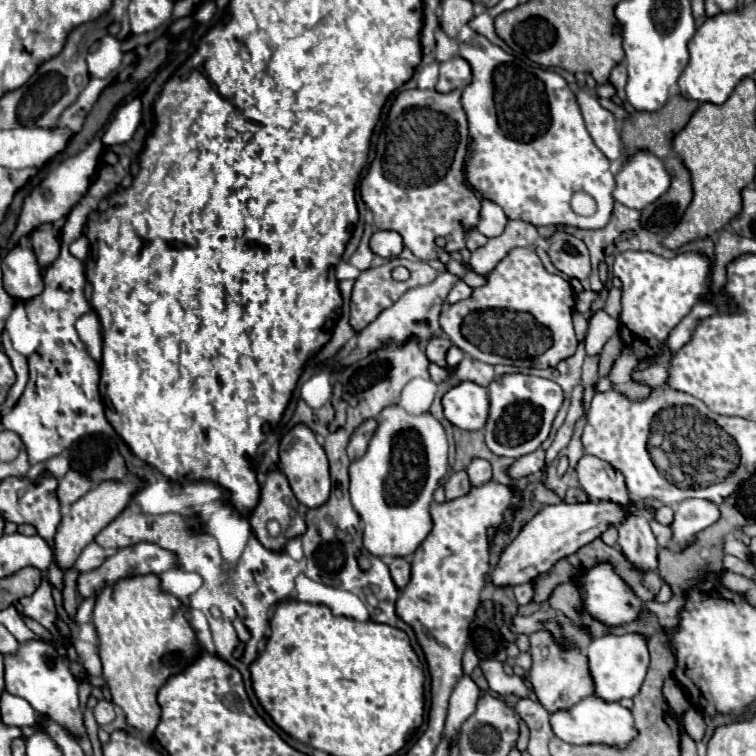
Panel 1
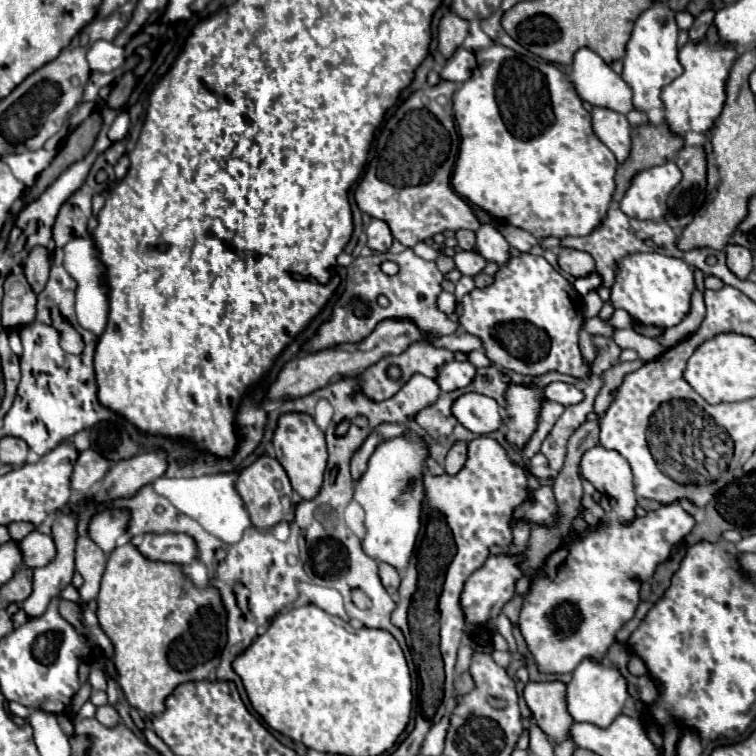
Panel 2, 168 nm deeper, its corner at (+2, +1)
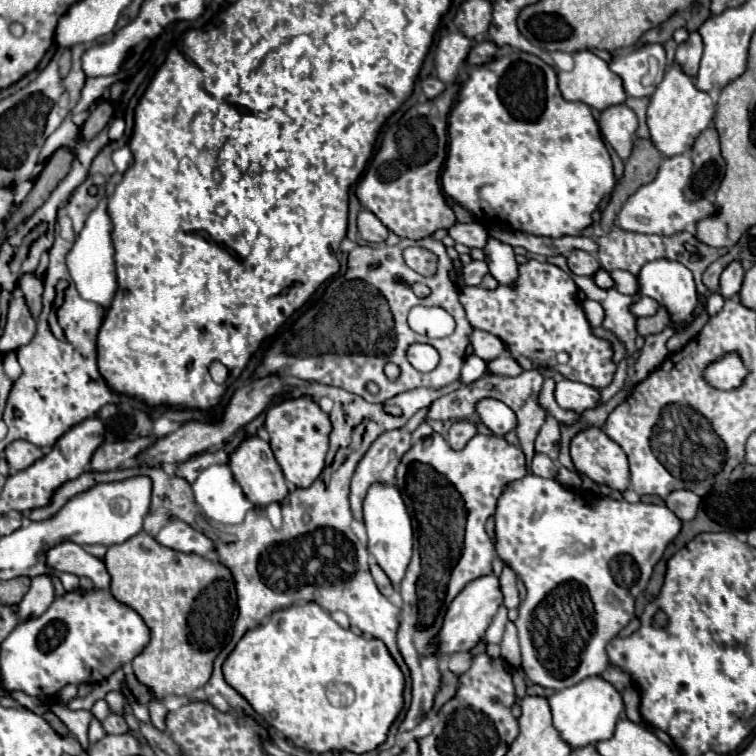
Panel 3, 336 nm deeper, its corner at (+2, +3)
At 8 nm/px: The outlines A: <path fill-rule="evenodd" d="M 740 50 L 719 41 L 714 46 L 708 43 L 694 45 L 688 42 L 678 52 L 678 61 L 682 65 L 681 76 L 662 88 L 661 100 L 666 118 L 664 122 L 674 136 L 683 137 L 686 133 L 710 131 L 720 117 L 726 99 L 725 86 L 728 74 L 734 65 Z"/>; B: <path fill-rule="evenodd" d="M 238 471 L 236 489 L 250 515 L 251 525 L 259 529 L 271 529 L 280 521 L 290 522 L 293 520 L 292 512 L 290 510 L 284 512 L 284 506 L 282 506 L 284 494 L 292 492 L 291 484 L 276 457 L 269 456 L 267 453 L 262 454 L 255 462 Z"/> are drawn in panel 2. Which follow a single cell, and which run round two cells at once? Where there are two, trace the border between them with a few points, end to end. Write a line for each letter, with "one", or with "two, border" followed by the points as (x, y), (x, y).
A: one
B: one

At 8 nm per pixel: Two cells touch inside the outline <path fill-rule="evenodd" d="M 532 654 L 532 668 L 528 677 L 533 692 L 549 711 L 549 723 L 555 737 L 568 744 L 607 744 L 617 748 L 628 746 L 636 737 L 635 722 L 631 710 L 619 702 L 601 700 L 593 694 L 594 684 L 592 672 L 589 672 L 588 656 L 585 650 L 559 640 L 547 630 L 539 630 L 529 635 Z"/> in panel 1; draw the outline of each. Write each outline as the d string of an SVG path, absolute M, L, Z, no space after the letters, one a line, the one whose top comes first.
M539 630L529 635L530 650L532 654L532 668L529 669L528 677L532 683L533 692L544 706L546 711L559 712L570 709L583 697L593 695L594 684L592 672L589 672L588 656L585 650L567 642L559 640L547 630Z
M594 694L583 697L583 700L578 701L570 709L549 712L549 723L555 737L574 745L607 744L623 748L628 746L637 734L631 710L619 702L601 700L601 697Z

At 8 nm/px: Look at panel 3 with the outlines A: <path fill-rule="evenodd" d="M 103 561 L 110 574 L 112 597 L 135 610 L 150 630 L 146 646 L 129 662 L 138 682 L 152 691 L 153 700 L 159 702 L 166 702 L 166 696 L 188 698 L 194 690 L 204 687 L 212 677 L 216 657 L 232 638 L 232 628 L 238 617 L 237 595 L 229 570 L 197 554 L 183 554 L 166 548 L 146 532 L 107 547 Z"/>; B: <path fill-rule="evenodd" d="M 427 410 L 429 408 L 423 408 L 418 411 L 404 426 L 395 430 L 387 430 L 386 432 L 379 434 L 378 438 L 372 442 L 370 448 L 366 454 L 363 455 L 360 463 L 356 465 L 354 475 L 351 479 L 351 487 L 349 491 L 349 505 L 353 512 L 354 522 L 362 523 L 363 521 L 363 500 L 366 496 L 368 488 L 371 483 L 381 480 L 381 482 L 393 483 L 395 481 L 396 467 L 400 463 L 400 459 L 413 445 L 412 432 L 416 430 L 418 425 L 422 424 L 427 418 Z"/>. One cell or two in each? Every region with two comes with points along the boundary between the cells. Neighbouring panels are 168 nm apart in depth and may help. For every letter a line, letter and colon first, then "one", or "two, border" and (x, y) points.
A: one
B: one

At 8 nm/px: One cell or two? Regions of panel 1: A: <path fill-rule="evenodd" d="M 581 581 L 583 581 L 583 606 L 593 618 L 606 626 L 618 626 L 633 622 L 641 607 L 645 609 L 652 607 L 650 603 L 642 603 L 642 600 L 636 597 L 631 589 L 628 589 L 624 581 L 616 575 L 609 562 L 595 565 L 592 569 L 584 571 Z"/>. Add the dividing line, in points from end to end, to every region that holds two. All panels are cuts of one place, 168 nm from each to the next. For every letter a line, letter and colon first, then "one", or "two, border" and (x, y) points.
A: one

